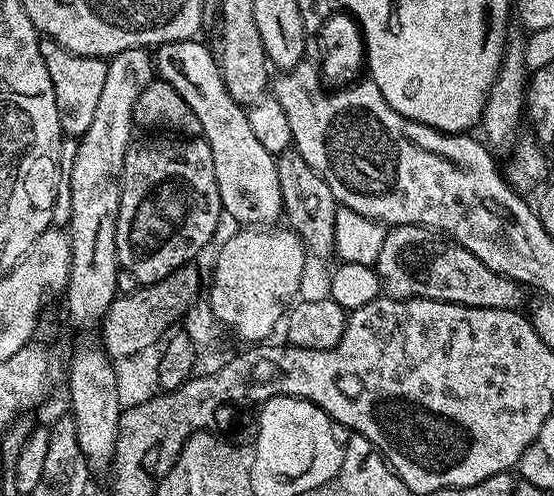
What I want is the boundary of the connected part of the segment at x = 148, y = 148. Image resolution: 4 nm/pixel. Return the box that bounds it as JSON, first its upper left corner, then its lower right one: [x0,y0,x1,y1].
[115,136,223,284]

